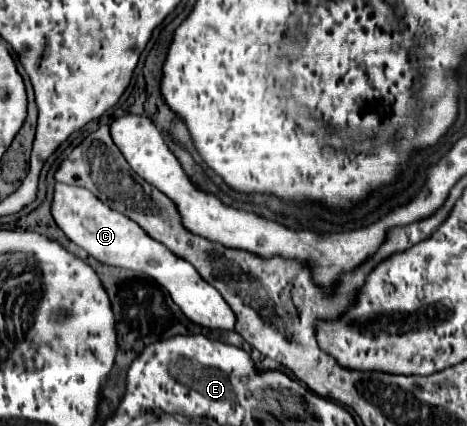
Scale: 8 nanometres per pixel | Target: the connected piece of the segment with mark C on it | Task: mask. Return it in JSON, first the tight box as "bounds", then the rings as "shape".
{"bounds":[50,183,236,331],"shape":[[[56,183],[50,211],[58,227],[66,233],[66,237],[78,247],[82,247],[90,257],[98,259],[100,263],[112,265],[112,267],[132,269],[132,271],[150,275],[170,293],[172,301],[182,309],[182,313],[192,323],[202,325],[206,329],[234,331],[234,325],[236,325],[234,311],[228,307],[222,295],[198,275],[192,263],[188,263],[182,257],[176,257],[170,249],[162,247],[162,243],[154,241],[152,237],[146,237],[146,233],[142,233],[142,229],[138,229],[134,221],[110,209],[106,203],[94,197],[88,189]]]}

